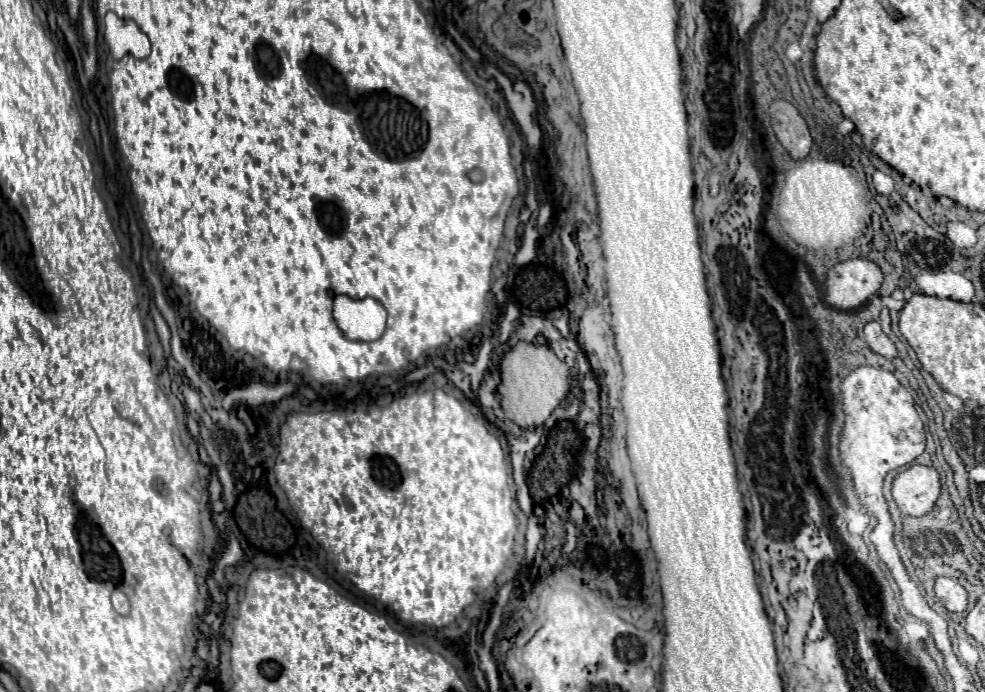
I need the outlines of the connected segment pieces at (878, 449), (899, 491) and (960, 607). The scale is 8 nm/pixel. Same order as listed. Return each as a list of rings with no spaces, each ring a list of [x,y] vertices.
[[[858,367],[842,381],[846,425],[840,441],[840,455],[854,477],[854,489],[860,503],[878,517],[870,539],[876,545],[876,531],[894,531],[894,521],[884,499],[884,477],[912,463],[926,449],[926,431],[916,413],[908,389],[888,371],[876,367]]]
[[[914,465],[902,471],[892,485],[892,497],[902,513],[910,517],[928,515],[942,493],[940,473],[934,467]]]
[[[938,577],[934,591],[950,613],[964,613],[968,609],[968,591],[958,581],[950,577]]]

